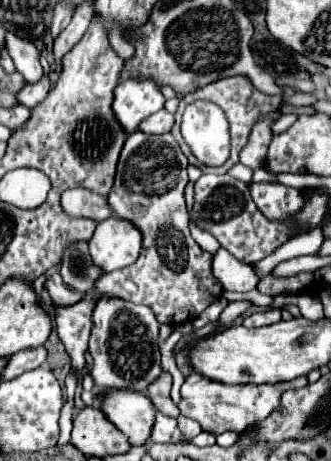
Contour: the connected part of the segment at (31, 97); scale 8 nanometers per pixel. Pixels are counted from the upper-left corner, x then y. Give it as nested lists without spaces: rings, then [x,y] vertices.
[[[43,74],[43,78],[35,84],[25,84],[19,92],[17,92],[17,100],[21,104],[25,104],[27,108],[33,108],[35,104],[39,104],[41,100],[45,100],[47,92],[51,88],[51,80],[49,80],[49,74]]]

